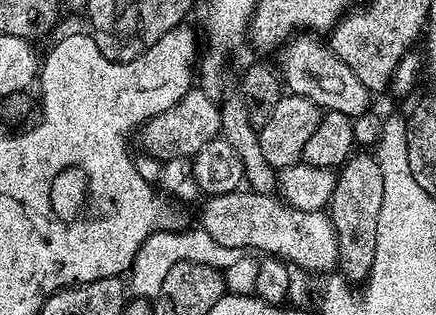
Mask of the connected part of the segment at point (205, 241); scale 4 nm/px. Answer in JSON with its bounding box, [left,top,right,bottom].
[130,227,258,299]

